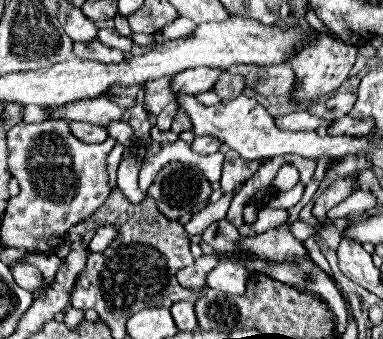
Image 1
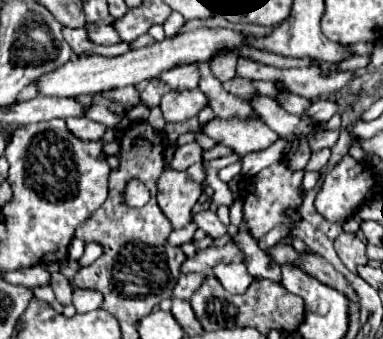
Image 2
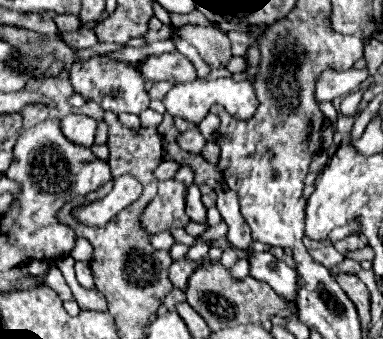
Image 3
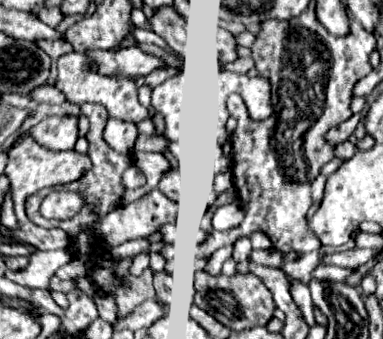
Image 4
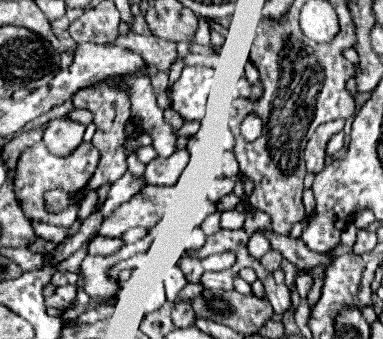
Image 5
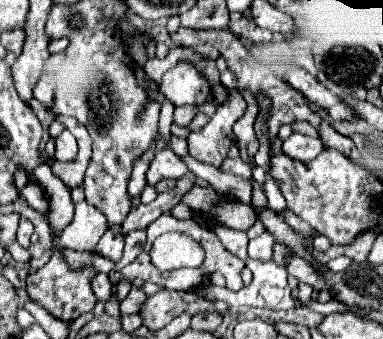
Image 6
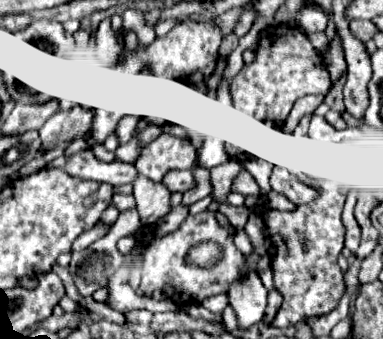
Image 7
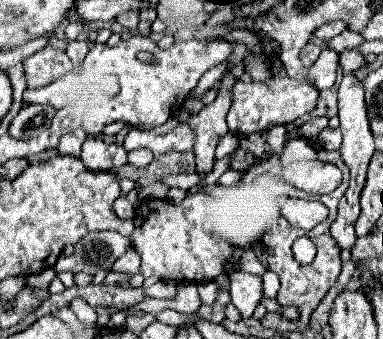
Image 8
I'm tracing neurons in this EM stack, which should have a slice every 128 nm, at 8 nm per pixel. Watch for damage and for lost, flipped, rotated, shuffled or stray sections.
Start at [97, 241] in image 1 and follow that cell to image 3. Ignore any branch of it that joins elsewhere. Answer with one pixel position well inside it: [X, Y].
[82, 269]

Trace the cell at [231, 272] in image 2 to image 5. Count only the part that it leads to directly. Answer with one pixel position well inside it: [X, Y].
[271, 260]

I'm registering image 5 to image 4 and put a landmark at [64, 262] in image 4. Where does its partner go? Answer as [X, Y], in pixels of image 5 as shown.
[64, 257]

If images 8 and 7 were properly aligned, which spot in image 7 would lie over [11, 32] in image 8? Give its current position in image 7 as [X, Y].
[15, 16]

